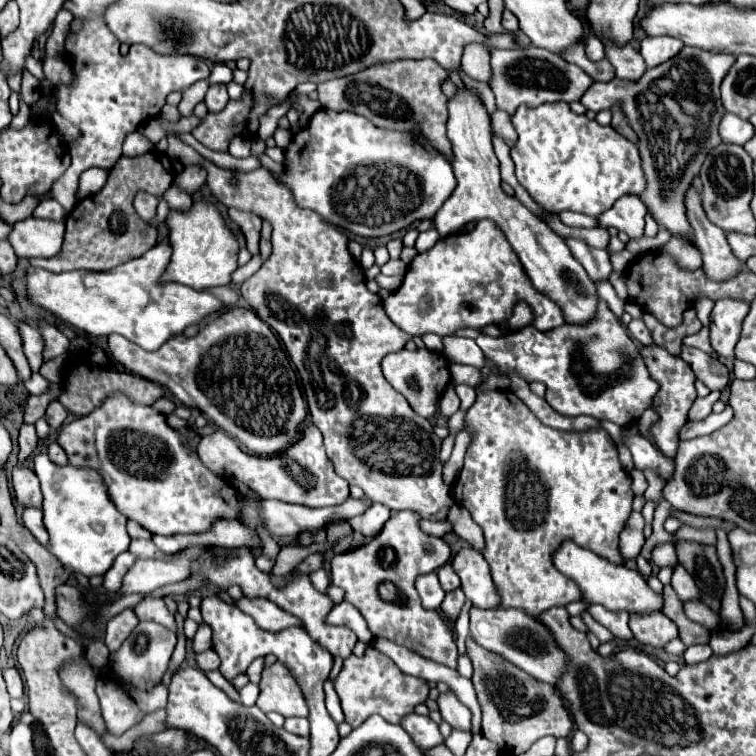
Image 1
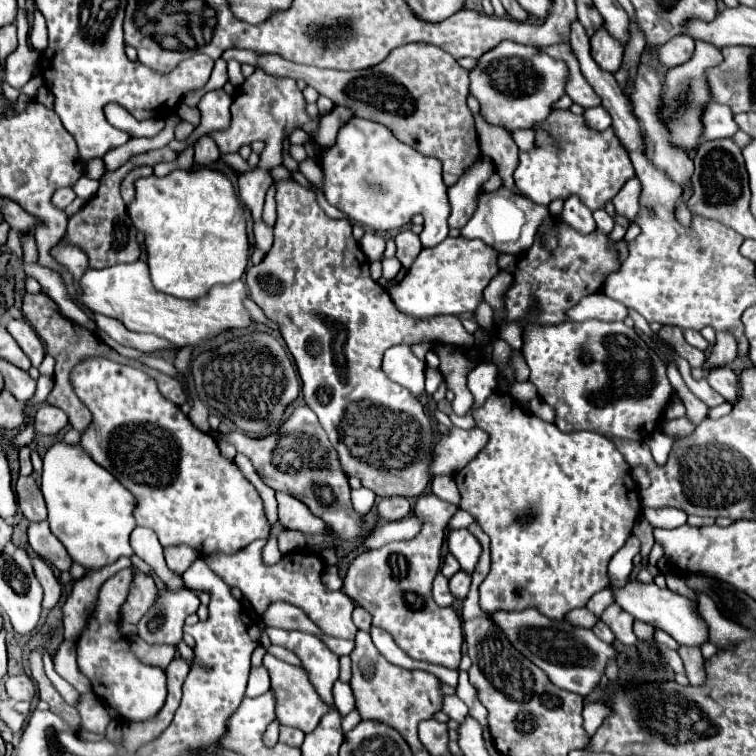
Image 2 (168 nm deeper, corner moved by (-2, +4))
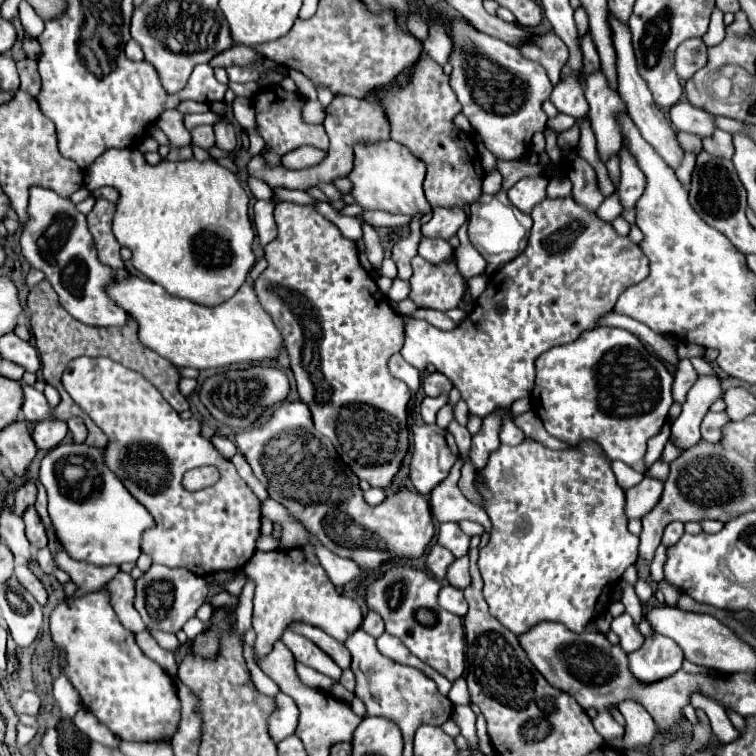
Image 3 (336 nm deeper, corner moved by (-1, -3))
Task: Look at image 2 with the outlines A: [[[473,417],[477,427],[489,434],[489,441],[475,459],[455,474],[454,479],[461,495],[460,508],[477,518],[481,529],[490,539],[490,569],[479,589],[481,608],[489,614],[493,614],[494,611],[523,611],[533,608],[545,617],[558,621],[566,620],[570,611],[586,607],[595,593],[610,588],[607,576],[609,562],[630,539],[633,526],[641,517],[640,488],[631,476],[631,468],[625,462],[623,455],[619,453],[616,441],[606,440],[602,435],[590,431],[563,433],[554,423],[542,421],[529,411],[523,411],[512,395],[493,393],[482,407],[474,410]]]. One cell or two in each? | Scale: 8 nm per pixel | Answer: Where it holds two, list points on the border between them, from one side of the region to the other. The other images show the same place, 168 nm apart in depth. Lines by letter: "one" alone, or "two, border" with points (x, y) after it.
A: one

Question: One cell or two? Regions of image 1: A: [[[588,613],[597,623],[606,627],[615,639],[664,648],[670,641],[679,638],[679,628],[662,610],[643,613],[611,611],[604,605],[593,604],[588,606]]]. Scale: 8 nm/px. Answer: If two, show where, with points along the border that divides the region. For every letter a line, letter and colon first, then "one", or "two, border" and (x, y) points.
A: two, border (628, 612), (627, 623), (633, 640)

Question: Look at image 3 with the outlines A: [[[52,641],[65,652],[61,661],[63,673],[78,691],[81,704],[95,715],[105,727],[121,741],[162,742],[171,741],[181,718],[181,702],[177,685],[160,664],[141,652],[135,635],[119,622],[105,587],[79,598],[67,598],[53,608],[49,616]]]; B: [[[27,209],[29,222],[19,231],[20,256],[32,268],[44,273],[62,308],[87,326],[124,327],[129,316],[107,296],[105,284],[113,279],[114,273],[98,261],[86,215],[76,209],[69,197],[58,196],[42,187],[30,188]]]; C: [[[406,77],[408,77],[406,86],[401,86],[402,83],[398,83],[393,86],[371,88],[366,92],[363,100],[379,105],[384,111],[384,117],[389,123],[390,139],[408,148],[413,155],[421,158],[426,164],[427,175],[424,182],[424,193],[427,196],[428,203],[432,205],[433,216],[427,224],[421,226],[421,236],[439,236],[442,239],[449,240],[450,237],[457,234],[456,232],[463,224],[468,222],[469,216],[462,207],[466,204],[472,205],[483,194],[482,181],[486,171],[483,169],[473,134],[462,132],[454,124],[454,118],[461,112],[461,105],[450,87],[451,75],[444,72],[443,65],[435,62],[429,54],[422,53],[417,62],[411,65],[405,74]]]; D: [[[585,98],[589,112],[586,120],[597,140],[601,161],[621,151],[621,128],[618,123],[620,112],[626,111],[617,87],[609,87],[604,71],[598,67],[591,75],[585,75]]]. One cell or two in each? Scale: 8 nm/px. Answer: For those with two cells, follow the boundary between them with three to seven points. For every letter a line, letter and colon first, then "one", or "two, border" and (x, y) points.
A: one
B: one
C: two, border (461, 207), (451, 205), (447, 207), (437, 206), (433, 209)
D: one

